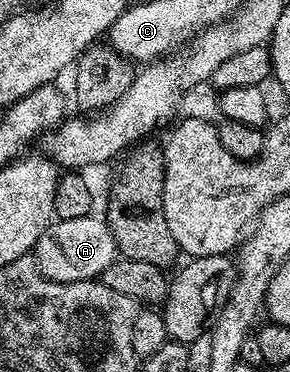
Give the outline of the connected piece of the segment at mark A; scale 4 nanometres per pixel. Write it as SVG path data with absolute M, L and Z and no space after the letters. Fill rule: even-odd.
M90 214L74 220L58 219L38 238L33 257L47 279L55 283L75 283L98 279L118 257L116 241L104 217Z

